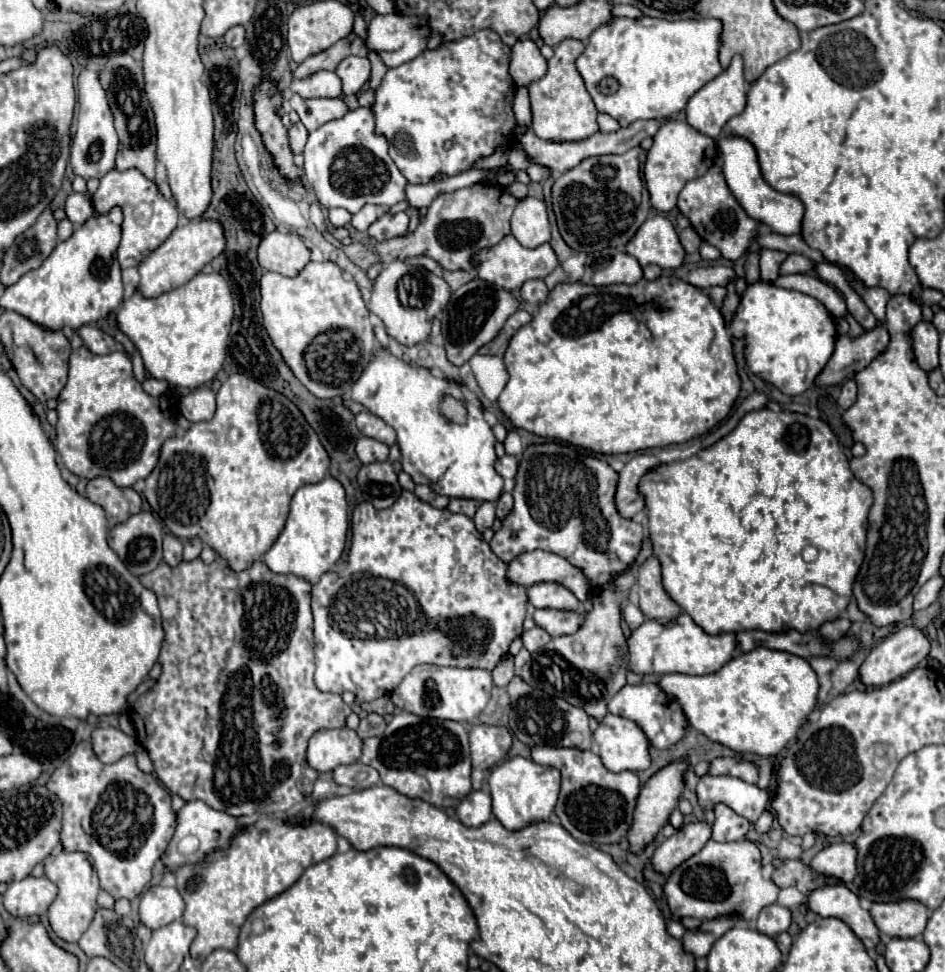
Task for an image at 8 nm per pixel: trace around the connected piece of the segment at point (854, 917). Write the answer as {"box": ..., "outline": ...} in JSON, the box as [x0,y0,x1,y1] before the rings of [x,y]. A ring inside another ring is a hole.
{"box":[809,885,879,951],"outline":[[[827,885],[813,891],[809,895],[809,909],[821,917],[837,917],[847,923],[867,951],[873,951],[879,945],[879,929],[873,917],[859,905],[859,897],[845,885]]]}

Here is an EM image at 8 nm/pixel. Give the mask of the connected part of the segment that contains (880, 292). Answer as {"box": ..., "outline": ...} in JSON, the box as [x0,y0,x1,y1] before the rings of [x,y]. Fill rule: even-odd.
{"box":[839,265,889,321],"outline":[[[839,265],[841,269],[843,269],[843,273],[845,273],[845,277],[847,277],[847,281],[851,283],[851,287],[855,289],[855,293],[865,301],[865,305],[871,309],[871,313],[879,319],[879,321],[883,321],[885,319],[885,305],[887,305],[887,301],[889,301],[889,291],[885,291],[885,289],[881,289],[881,287],[867,287],[867,285],[863,285],[861,281],[857,281],[855,279],[855,275],[849,271],[849,269],[845,269],[843,265]]]}

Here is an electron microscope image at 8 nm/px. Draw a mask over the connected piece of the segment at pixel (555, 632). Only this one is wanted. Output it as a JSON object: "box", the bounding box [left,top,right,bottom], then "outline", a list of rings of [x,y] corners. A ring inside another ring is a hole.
{"box":[533,609,581,637],"outline":[[[535,609],[533,613],[535,625],[545,629],[551,637],[571,635],[581,627],[579,611],[557,611],[557,609]]]}

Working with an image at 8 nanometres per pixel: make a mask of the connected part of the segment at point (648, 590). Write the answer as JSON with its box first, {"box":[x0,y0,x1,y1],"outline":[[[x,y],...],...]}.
{"box":[639,557,681,623],"outline":[[[649,557],[639,571],[639,607],[645,617],[667,623],[681,615],[681,607],[667,595],[661,583],[661,565],[657,557]]]}

